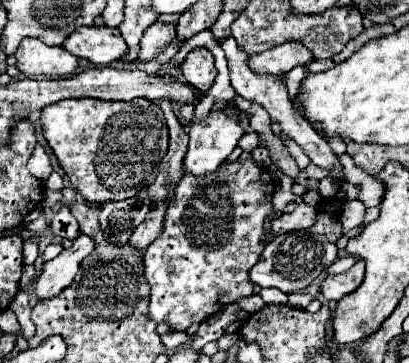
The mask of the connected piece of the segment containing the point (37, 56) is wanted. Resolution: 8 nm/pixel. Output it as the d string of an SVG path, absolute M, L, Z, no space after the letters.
M24 38L16 50L16 66L26 76L70 76L78 68L78 58L62 46L48 46L38 38Z

